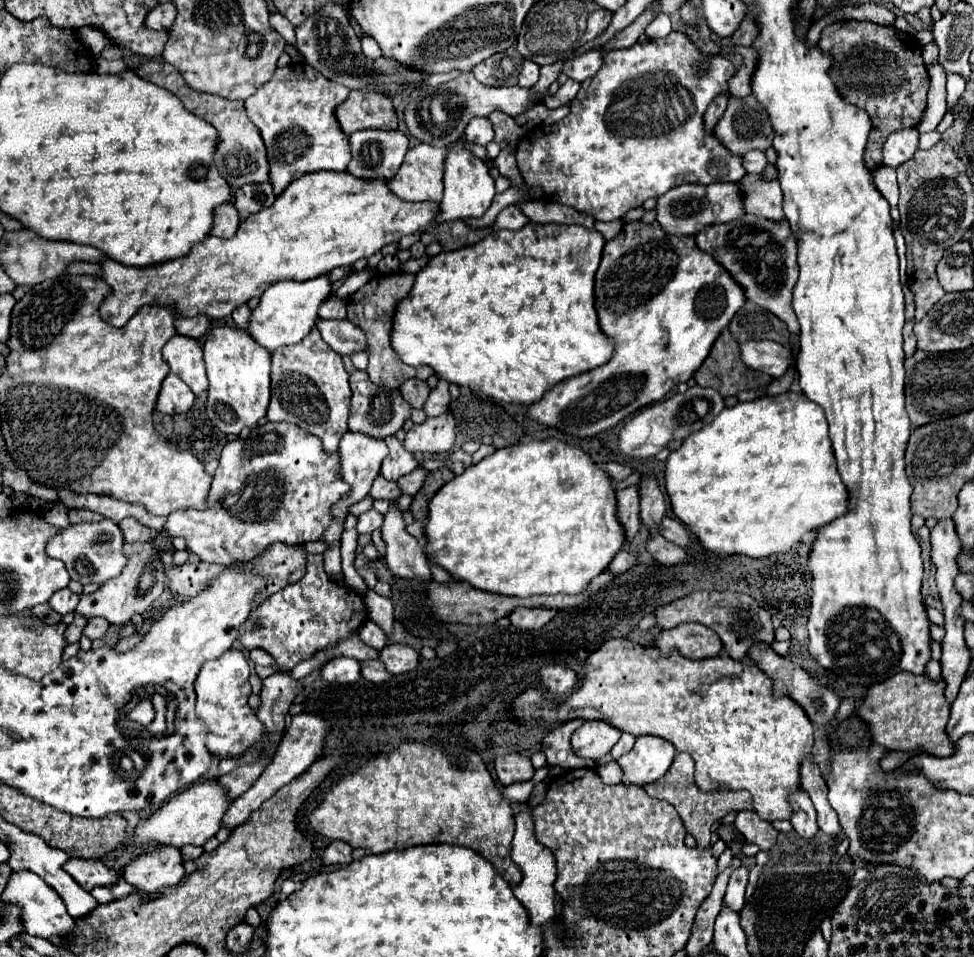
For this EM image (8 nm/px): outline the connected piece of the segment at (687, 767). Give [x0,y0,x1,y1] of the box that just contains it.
[644,754,752,848]

